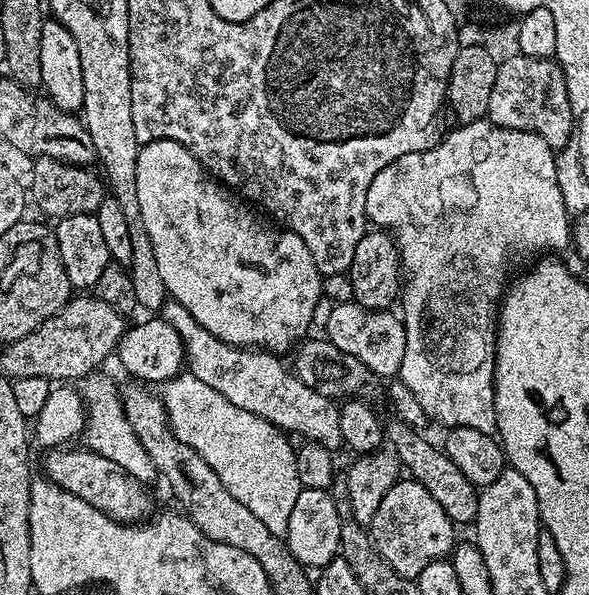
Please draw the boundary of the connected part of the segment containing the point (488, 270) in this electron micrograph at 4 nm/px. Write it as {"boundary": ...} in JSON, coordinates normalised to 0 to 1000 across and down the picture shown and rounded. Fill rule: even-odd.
{"boundary":[[[832,200],[805,203],[795,210],[781,208],[779,217],[762,222],[745,244],[720,257],[689,257],[681,261],[669,277],[654,281],[633,294],[633,308],[626,308],[623,323],[625,346],[652,345],[650,360],[642,376],[662,382],[674,390],[677,437],[688,454],[688,471],[681,479],[681,538],[688,550],[688,603],[681,603],[676,639],[693,647],[694,655],[708,667],[708,676],[723,691],[733,709],[747,708],[752,718],[803,718],[803,724],[842,726],[840,718],[840,570],[844,565],[844,514],[862,477],[861,439],[871,432],[895,432],[913,418],[949,418],[969,412],[971,366],[952,334],[952,314],[946,308],[944,252],[935,249],[919,227],[898,220],[878,220],[864,213],[837,208]]]}

